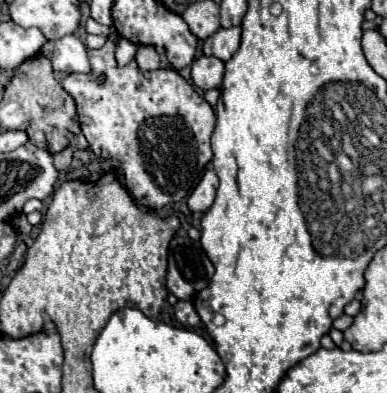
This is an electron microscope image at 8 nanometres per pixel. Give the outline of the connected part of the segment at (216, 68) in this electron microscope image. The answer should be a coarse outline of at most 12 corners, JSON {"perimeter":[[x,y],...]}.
{"perimeter":[[202,55],[192,63],[192,81],[202,91],[220,87],[224,63]]}

